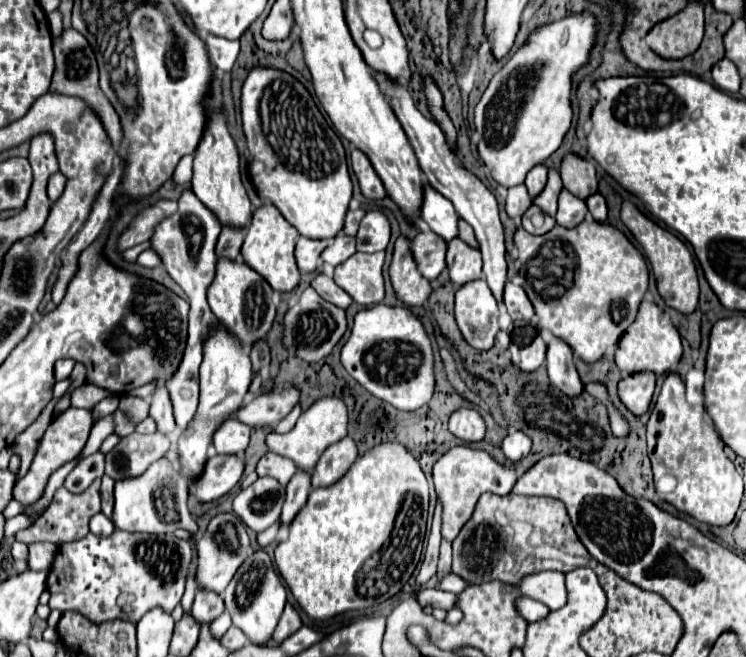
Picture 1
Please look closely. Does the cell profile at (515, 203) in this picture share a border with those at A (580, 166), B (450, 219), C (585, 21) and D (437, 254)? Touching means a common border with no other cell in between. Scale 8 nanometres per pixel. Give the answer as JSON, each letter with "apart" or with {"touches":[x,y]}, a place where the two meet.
{"A":"apart","B":"apart","C":{"touches":[515,185]},"D":"apart"}

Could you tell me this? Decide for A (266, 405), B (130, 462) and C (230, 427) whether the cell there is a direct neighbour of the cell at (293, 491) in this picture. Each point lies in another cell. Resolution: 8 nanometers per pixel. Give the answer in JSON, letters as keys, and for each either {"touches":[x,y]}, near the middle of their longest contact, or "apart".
{"A":"apart","B":"apart","C":"apart"}

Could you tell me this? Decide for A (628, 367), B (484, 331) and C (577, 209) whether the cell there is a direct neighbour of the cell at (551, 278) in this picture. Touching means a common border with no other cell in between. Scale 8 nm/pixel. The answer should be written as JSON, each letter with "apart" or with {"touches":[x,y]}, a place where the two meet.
{"A":{"touches":[631,322]},"B":"apart","C":{"touches":[574,225]}}

